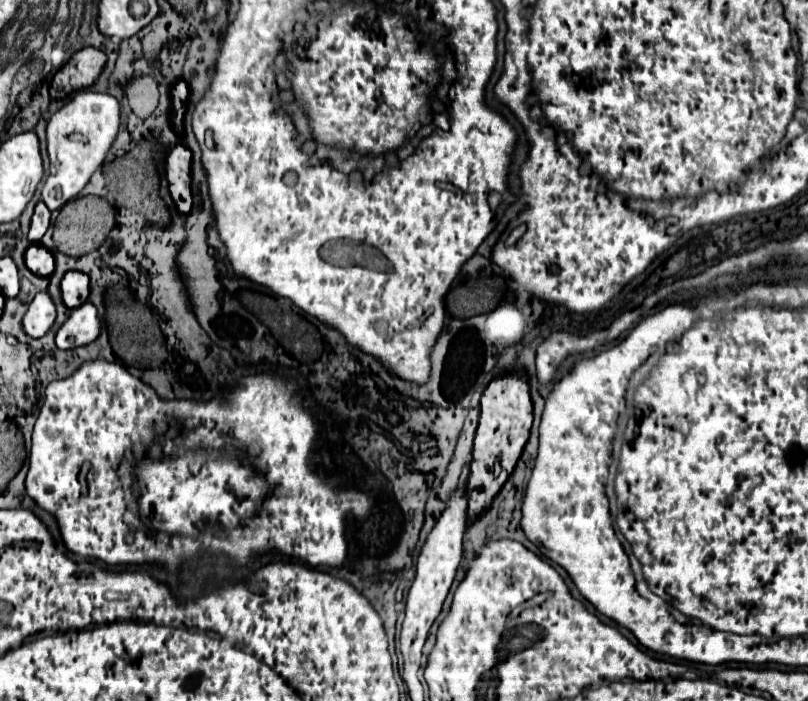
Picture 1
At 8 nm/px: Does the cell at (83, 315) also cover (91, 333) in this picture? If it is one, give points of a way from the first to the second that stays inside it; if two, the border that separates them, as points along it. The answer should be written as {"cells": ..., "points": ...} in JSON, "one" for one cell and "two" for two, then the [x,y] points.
{"cells":"one","points":[[90,321]]}

